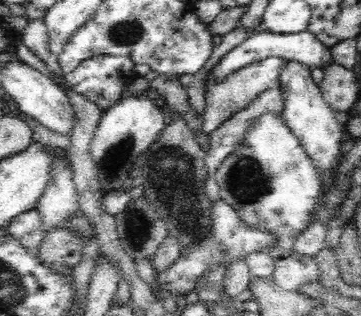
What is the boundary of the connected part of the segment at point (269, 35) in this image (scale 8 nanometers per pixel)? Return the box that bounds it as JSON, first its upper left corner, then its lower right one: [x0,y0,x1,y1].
[205,29,332,91]

